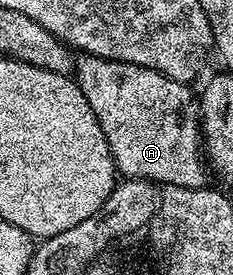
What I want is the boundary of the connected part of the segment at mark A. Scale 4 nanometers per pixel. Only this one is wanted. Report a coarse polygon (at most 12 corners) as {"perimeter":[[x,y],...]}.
{"perimeter":[[76,57],[120,175],[206,185],[201,111],[158,70]]}

